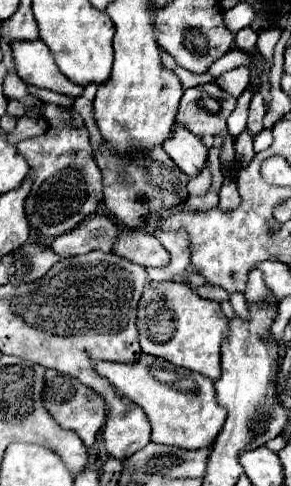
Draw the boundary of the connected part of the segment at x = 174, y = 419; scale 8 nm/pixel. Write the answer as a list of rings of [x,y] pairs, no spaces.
[[[140,355],[138,361],[132,363],[116,363],[116,361],[94,361],[94,369],[98,375],[106,377],[120,395],[128,397],[130,401],[136,401],[148,415],[148,421],[152,425],[152,441],[154,443],[166,443],[182,449],[202,449],[210,447],[216,439],[216,433],[222,429],[226,419],[226,409],[222,409],[216,403],[216,391],[214,381],[210,377],[204,377],[200,373],[190,371],[190,383],[188,391],[182,391],[170,383],[158,381],[152,377],[152,367],[158,369],[170,369],[170,365],[158,363],[154,357]]]

